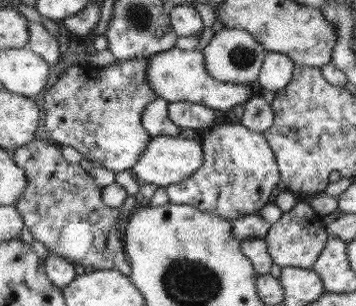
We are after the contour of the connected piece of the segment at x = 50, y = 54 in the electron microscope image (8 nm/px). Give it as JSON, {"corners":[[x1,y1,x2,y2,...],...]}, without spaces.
{"corners":[[29,21,29,43,27,48,50,65,59,63,61,50,57,34,50,25]]}

